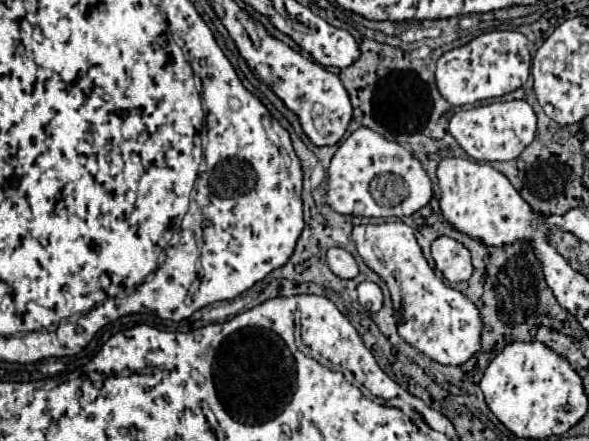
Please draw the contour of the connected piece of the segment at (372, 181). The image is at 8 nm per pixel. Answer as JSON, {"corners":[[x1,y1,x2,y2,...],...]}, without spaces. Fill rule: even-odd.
{"corners":[[358,128,336,150,328,168,324,202,344,216,410,216,432,198,432,184,410,150,382,138,370,128]]}

